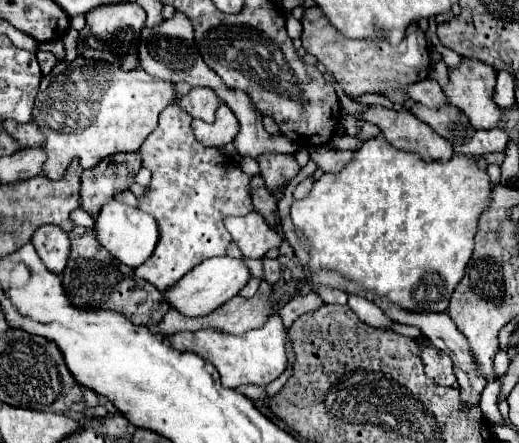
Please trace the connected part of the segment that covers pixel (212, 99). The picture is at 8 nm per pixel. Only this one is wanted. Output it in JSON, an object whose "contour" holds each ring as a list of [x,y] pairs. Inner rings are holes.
{"contour":[[[202,86],[192,88],[186,96],[178,100],[178,106],[182,110],[186,110],[190,116],[196,116],[204,122],[214,122],[214,112],[218,104],[220,104],[220,98],[210,88],[202,88]]]}

